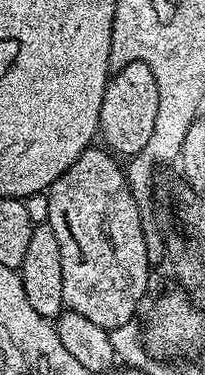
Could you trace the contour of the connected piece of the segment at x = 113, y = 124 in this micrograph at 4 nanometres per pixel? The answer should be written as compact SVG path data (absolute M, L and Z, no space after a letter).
M134 61L125 67L115 69L105 87L105 99L101 99L98 136L101 141L103 137L102 144L120 158L136 157L145 147L145 143L153 139L155 120L157 120L157 79L153 79L149 63Z

